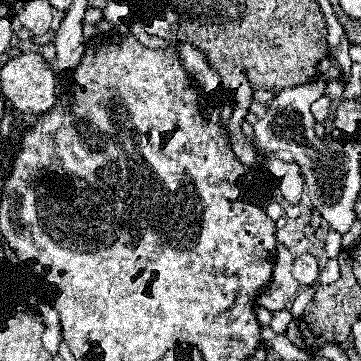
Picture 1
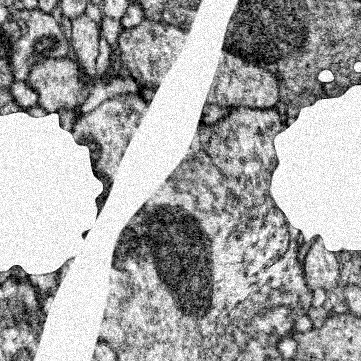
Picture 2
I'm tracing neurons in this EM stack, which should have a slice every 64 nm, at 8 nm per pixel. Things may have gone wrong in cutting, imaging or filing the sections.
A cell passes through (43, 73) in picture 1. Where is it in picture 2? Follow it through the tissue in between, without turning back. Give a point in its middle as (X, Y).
(61, 84)

